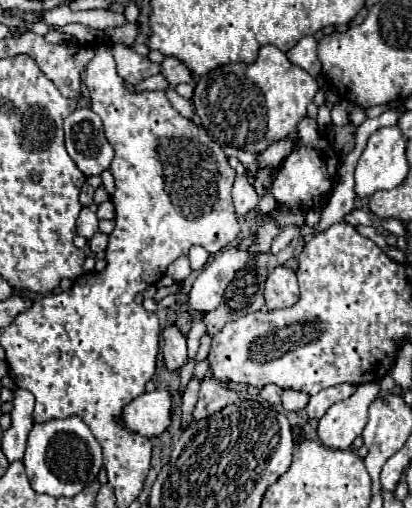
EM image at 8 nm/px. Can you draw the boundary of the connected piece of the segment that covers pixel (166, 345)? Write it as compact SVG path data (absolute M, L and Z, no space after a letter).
M175 323L167 325L163 329L163 357L165 365L175 371L187 361L187 345L185 345L185 335L179 331Z

